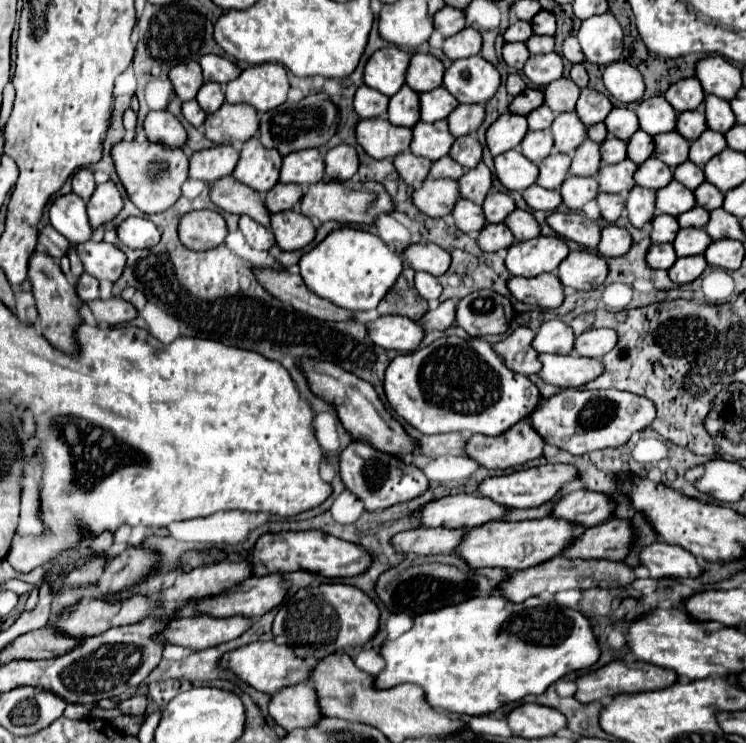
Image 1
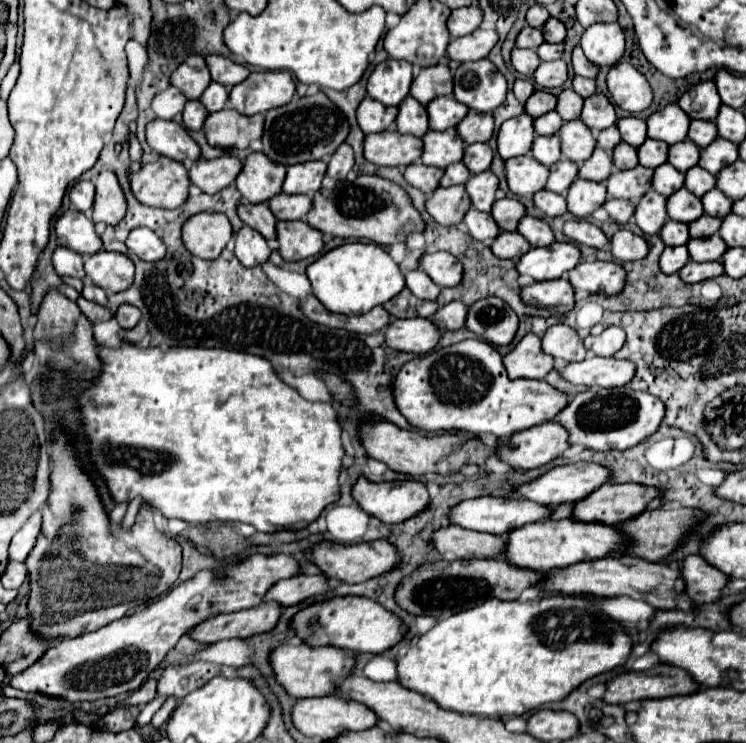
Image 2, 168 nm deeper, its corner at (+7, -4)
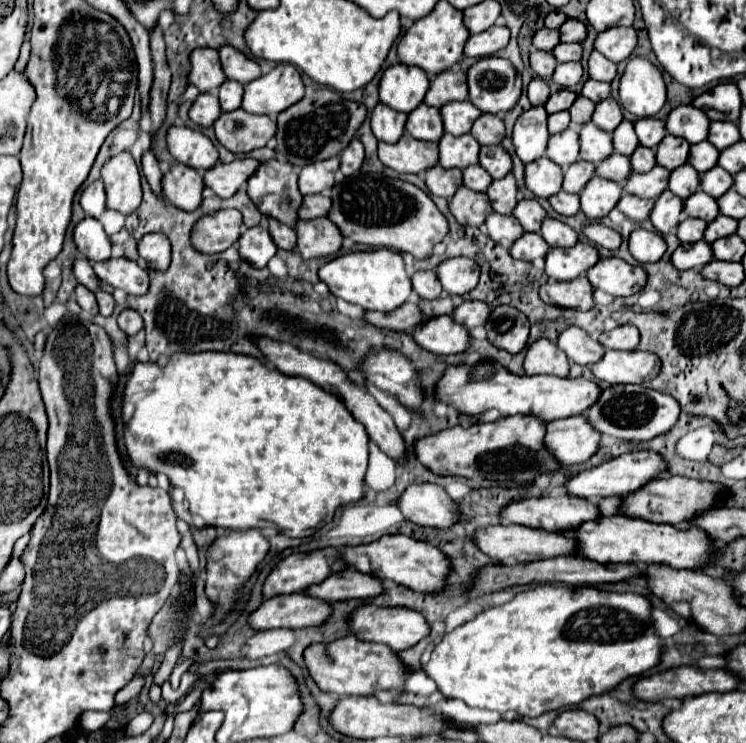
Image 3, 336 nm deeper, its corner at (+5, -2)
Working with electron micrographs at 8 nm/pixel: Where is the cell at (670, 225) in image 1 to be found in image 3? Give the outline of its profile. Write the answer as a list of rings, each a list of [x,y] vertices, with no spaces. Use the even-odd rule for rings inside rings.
[[[687,217],[685,221],[679,223],[677,237],[679,237],[681,243],[697,243],[697,241],[703,239],[705,229],[707,229],[707,221],[699,221],[699,219]]]

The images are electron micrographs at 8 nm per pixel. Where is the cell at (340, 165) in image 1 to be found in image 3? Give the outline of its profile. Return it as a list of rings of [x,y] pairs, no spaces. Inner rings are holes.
[[[353,139],[351,145],[341,153],[341,171],[343,171],[347,177],[353,175],[355,171],[361,169],[363,159],[365,159],[363,143],[361,143],[359,139]]]

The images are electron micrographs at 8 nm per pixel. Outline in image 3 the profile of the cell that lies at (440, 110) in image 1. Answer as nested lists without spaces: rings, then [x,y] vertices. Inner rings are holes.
[[[453,101],[447,103],[441,111],[445,131],[451,135],[465,135],[471,131],[475,119],[479,119],[481,111],[471,105],[471,101]]]

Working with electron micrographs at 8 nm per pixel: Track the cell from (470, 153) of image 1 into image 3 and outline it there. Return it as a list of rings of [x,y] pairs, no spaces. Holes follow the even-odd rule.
[[[501,145],[483,147],[481,155],[479,155],[479,161],[481,161],[481,167],[491,173],[493,179],[505,177],[511,171],[511,167],[513,167],[511,155]]]

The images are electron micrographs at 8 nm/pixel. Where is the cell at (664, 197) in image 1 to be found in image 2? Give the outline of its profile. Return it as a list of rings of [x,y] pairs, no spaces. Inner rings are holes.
[[[681,187],[679,191],[675,191],[673,195],[667,197],[665,209],[673,221],[683,221],[683,223],[689,223],[703,215],[701,199],[695,197],[693,193],[689,193],[685,187]]]

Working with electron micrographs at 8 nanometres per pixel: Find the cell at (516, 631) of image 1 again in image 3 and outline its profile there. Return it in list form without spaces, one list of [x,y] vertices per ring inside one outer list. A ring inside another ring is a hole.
[[[537,585],[533,589],[527,589],[523,593],[517,593],[509,603],[499,605],[499,607],[491,607],[487,611],[483,611],[481,615],[477,615],[473,621],[463,623],[461,627],[453,629],[451,633],[447,633],[443,637],[443,641],[439,645],[435,645],[433,655],[429,659],[429,663],[423,667],[425,673],[437,683],[439,691],[449,697],[449,699],[463,699],[469,707],[479,707],[479,709],[493,709],[499,713],[505,713],[509,709],[515,709],[521,715],[527,717],[539,717],[547,711],[557,711],[557,709],[567,709],[573,705],[583,703],[589,697],[597,697],[603,693],[613,691],[621,681],[625,681],[627,677],[635,677],[641,675],[653,667],[659,665],[661,661],[661,643],[659,643],[659,635],[655,633],[653,621],[651,621],[651,601],[639,593],[613,593],[613,591],[601,591],[597,587],[569,587],[569,585]]]

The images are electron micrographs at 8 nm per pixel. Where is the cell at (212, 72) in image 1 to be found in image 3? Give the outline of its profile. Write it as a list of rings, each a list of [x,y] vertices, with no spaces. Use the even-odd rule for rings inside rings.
[[[223,45],[219,49],[219,55],[221,55],[221,65],[223,65],[229,79],[235,79],[235,81],[247,85],[249,81],[253,81],[261,75],[259,63],[245,57],[241,51],[237,51],[231,45]]]

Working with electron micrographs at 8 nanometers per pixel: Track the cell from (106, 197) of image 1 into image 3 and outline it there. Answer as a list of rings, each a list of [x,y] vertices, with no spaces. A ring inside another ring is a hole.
[[[119,153],[111,157],[101,169],[101,179],[105,183],[109,209],[127,215],[139,207],[141,203],[139,169],[131,153]]]

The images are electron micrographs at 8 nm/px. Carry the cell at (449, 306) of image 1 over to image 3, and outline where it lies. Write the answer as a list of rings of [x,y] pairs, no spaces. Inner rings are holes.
[[[465,301],[463,305],[459,305],[453,311],[453,319],[459,321],[461,325],[465,325],[467,329],[485,325],[489,319],[489,305],[483,301]]]

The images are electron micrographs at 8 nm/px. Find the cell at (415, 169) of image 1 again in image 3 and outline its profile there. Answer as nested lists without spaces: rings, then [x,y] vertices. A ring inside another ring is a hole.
[[[435,165],[425,173],[425,183],[433,195],[449,199],[463,185],[463,175],[459,169],[445,169],[441,165]]]

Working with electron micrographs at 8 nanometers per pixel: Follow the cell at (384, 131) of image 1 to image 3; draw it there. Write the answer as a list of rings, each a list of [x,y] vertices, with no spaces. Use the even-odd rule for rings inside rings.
[[[405,133],[395,145],[379,143],[379,159],[385,167],[399,173],[421,173],[439,163],[439,147],[437,143],[423,143]]]

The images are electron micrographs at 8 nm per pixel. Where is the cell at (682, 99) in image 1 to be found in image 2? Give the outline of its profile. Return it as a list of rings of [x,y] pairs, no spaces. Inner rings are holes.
[[[701,81],[701,83],[689,87],[689,91],[685,91],[679,97],[677,105],[691,119],[715,119],[721,99],[713,87],[713,81]]]

